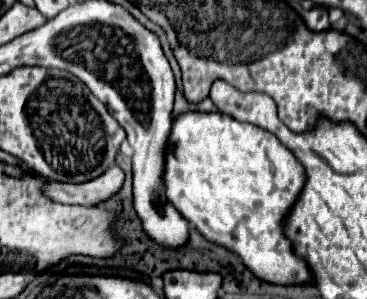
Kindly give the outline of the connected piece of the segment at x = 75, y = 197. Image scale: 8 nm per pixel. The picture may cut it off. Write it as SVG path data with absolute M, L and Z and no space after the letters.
M119 166L109 168L103 176L89 180L87 184L63 184L55 180L47 180L45 192L65 204L85 204L85 206L99 206L111 200L123 186L125 174Z

